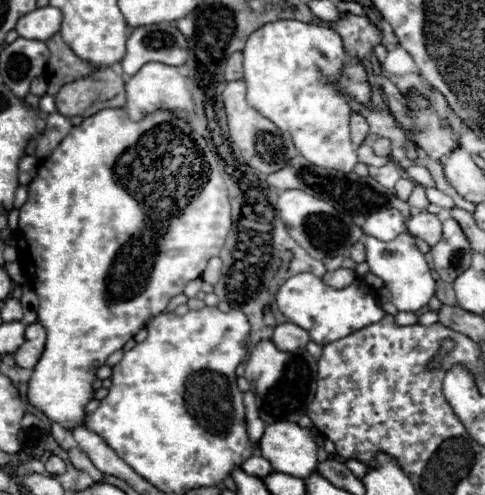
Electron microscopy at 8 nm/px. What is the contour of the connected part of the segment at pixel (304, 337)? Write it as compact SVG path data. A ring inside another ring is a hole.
M286 322L286 324L280 324L274 328L272 342L276 344L278 350L296 352L310 342L310 336L308 336L308 332L304 332L304 328L296 326L292 322Z

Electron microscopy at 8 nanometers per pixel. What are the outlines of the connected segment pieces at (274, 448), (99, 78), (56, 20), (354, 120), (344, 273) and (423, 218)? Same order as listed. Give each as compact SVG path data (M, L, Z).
M296 422L270 424L260 440L260 454L276 472L308 478L318 466L318 444L308 428Z
M100 68L92 76L68 82L56 94L56 110L68 118L86 118L104 108L122 108L124 104L124 82L112 68Z
M46 6L46 8L36 8L34 12L24 14L18 20L16 30L24 38L34 38L44 42L60 30L60 22L62 22L62 12L58 8Z
M352 112L350 128L352 128L352 142L356 146L360 146L364 142L364 138L368 136L368 122L366 122L366 118L362 114L358 114L358 112Z
M338 268L324 274L324 282L332 284L332 288L346 288L356 280L356 272L350 268Z
M430 212L412 214L410 218L406 218L406 224L412 236L422 238L430 246L434 246L442 238L442 222L438 220L436 214L430 214Z

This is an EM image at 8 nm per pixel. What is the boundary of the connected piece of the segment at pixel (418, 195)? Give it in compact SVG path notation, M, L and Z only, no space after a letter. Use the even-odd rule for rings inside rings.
M416 184L416 188L414 188L414 192L412 192L412 196L408 198L408 204L412 206L412 210L426 210L428 208L428 198L426 198L426 194L424 194L424 186L420 186L420 184Z

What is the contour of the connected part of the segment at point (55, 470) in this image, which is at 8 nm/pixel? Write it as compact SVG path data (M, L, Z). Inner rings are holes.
M50 456L48 460L46 460L46 470L52 474L52 476L60 476L60 474L64 474L66 472L66 462L60 458L60 456Z

